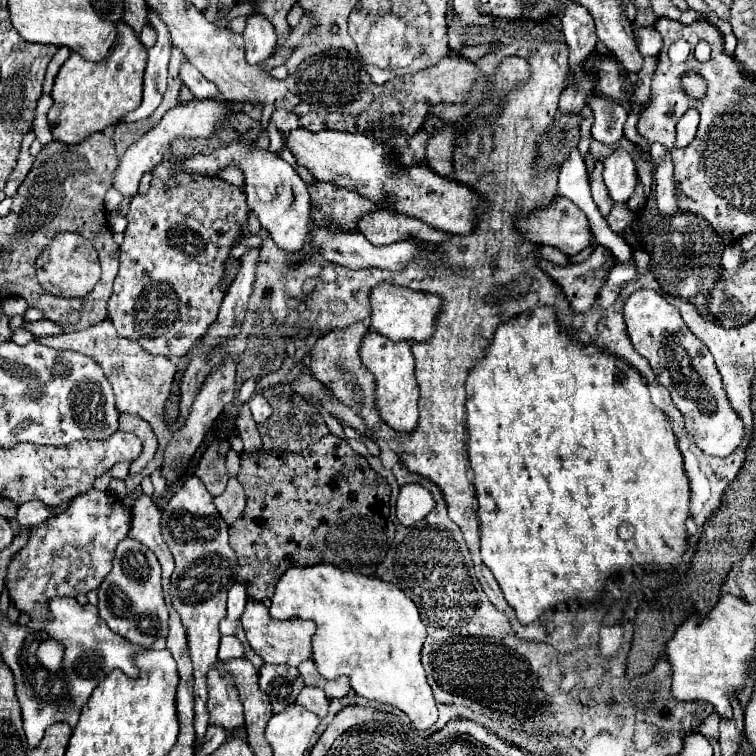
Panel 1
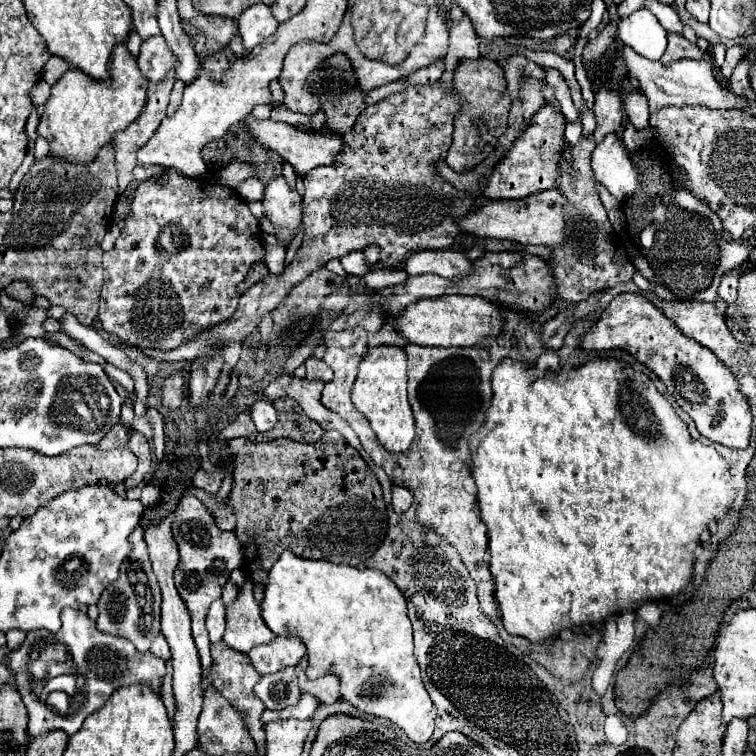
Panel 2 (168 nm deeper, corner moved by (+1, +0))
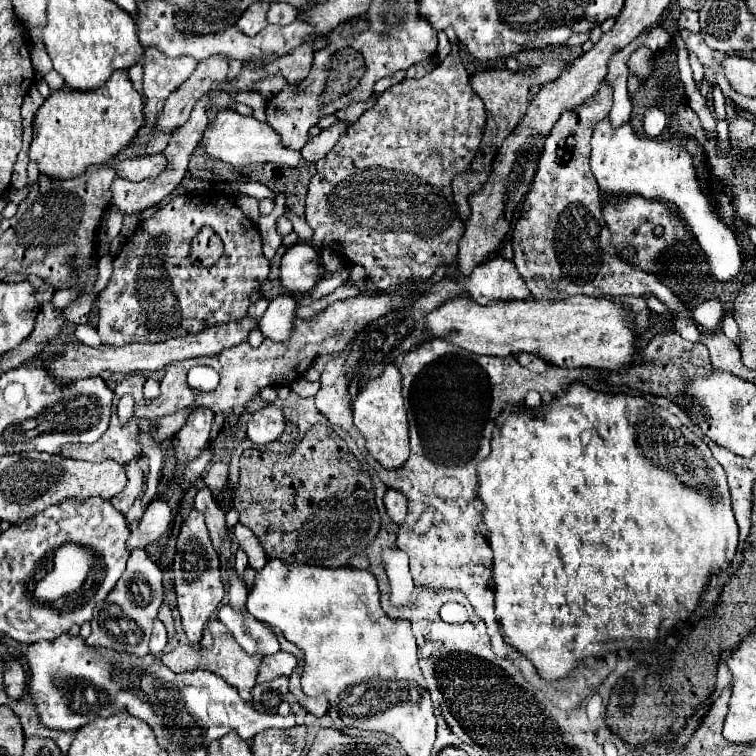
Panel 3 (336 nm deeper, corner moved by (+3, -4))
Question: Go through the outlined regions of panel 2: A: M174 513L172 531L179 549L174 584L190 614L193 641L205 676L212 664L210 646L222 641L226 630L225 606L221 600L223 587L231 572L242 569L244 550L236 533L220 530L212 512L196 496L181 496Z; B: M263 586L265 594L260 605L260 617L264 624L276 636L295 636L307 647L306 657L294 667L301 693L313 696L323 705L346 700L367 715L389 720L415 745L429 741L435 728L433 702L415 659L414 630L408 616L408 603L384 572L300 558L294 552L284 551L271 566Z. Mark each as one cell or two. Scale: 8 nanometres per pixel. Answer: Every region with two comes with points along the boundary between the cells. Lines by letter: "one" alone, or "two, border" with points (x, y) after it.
A: two, border (220, 599), (217, 598), (209, 606), (205, 616), (205, 626), (211, 643)
B: two, border (306, 657), (304, 674), (309, 679), (332, 674), (339, 682), (340, 698)

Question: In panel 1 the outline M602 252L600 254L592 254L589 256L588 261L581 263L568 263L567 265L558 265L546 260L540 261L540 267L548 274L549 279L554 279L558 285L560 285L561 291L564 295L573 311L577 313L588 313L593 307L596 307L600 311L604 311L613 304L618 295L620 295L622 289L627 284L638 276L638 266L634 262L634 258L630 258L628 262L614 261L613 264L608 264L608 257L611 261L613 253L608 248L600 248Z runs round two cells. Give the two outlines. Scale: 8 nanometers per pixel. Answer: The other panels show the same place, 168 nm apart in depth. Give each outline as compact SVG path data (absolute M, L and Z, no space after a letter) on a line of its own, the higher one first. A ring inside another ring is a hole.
M600 248L600 254L592 254L588 261L558 265L546 260L540 261L540 267L560 285L561 291L573 311L588 313L596 305L600 290L604 287L612 262L613 253L608 248Z
M630 258L628 262L614 261L608 279L600 290L595 307L600 311L604 311L605 308L613 304L630 280L638 276L638 272L638 266L636 266L634 258Z

